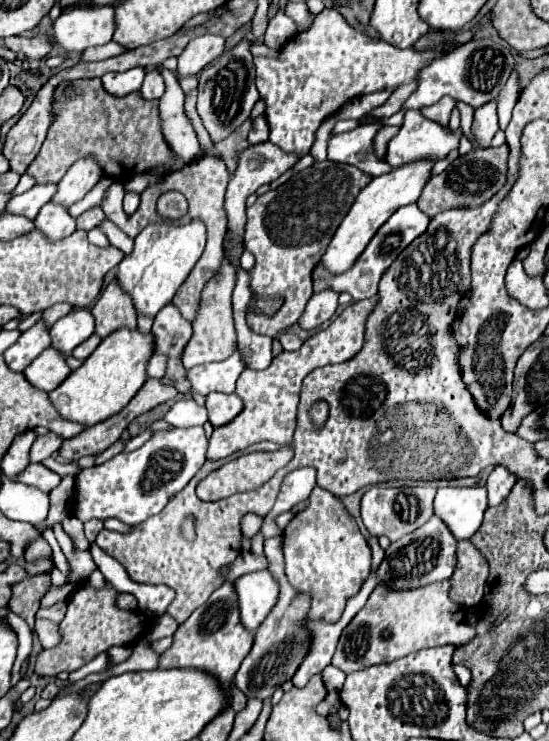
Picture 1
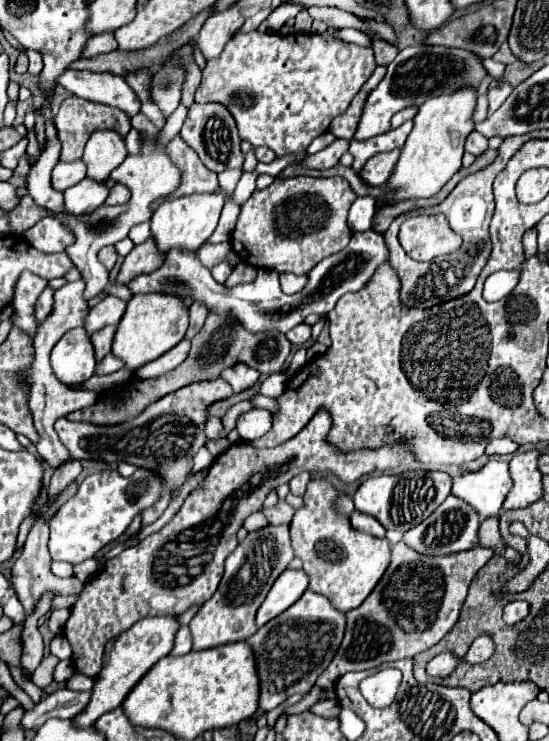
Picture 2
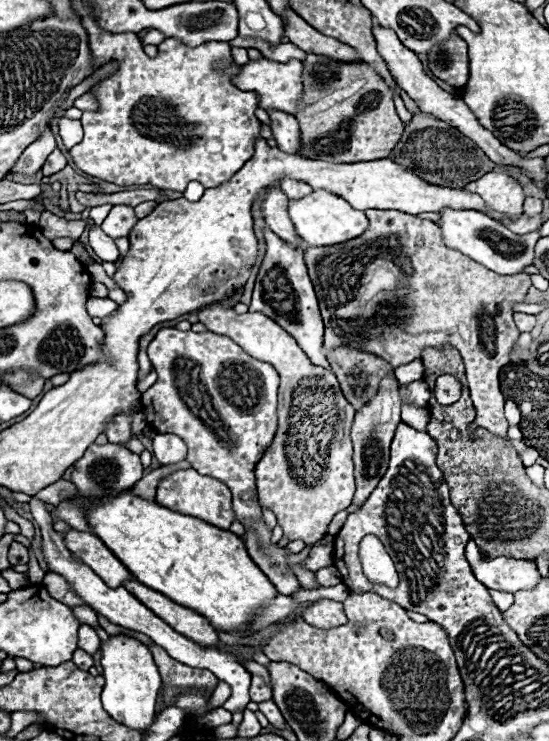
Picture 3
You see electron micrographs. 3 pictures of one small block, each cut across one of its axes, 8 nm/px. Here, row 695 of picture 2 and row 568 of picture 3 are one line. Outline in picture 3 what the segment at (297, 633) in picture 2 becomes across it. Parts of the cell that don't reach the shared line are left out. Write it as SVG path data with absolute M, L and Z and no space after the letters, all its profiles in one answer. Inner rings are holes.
M162 328L156 338L148 346L148 356L158 372L158 380L154 386L141 394L141 404L148 411L147 422L156 432L172 432L180 436L188 444L188 456L186 460L194 470L200 474L212 476L228 484L228 488L234 494L232 510L234 520L238 520L244 526L244 544L248 548L248 554L252 560L260 566L260 570L270 578L270 582L278 588L280 594L294 594L300 590L300 582L294 576L294 566L304 568L304 560L308 558L308 552L298 554L284 554L284 546L278 542L272 542L272 530L262 522L262 508L258 504L256 496L256 480L254 480L254 466L268 448L268 444L274 438L278 418L276 418L276 394L280 386L278 372L262 360L252 358L246 354L236 342L232 342L228 336L214 334L214 332L180 332L176 328Z

